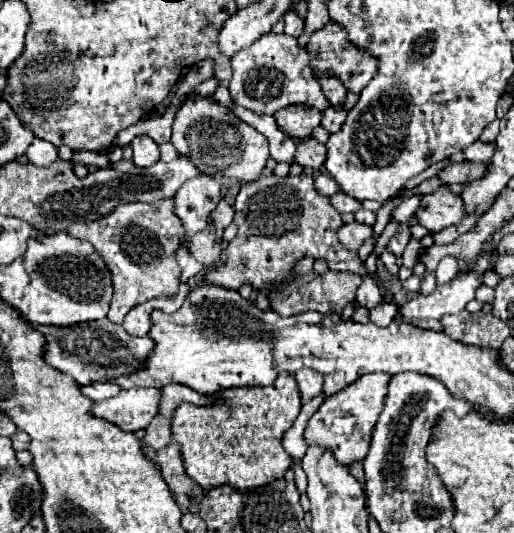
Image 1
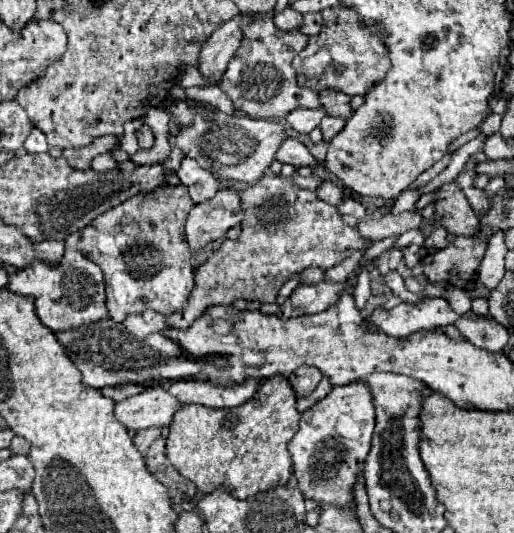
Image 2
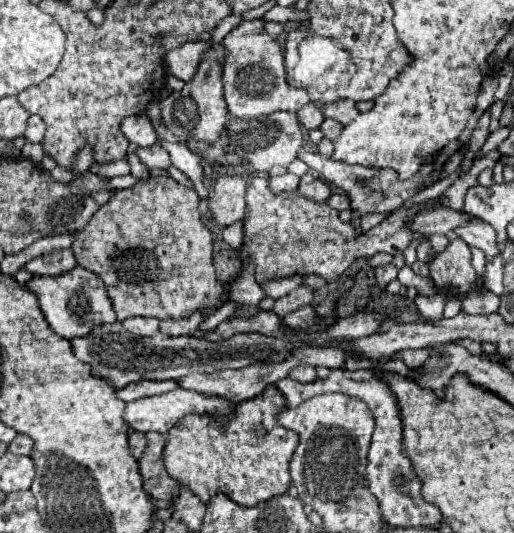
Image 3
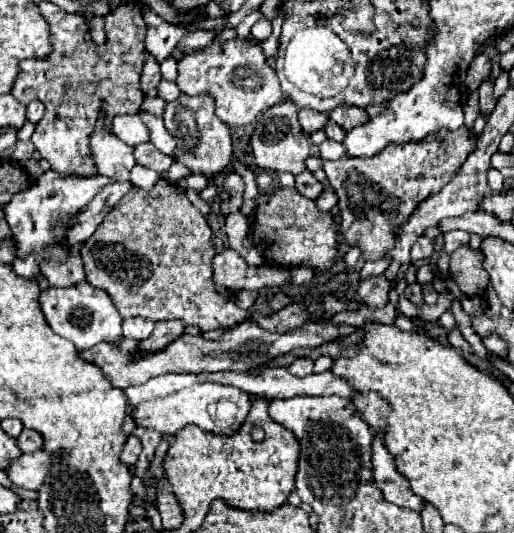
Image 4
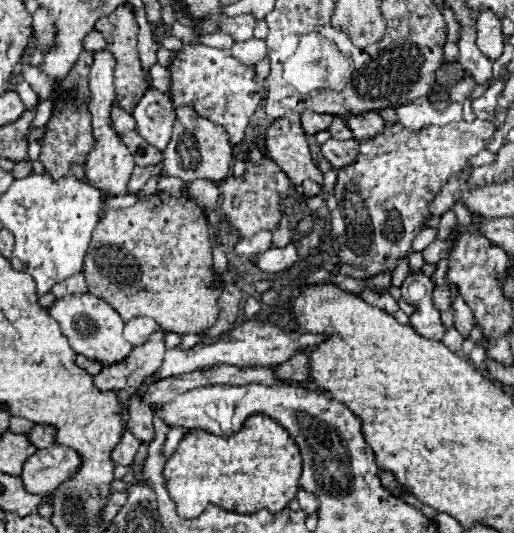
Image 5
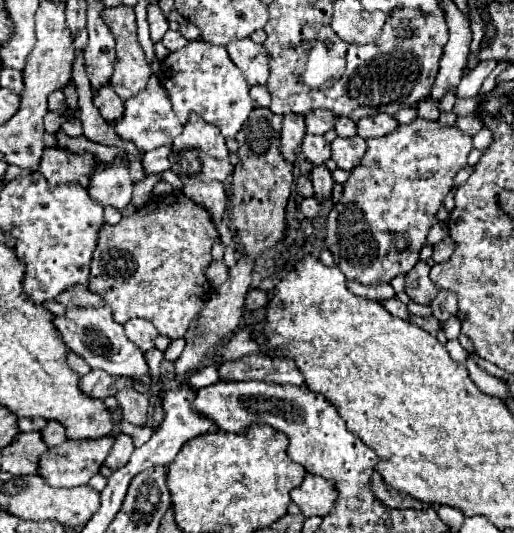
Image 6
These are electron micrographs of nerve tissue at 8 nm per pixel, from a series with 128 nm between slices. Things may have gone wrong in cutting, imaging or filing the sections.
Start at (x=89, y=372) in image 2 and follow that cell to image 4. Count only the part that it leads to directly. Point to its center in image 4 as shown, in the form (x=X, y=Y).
(x=244, y=348)

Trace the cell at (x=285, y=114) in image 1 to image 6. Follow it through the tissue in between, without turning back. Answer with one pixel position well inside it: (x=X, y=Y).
(x=318, y=123)

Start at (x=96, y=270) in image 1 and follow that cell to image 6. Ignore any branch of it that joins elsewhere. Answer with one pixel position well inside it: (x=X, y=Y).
(x=92, y=332)

